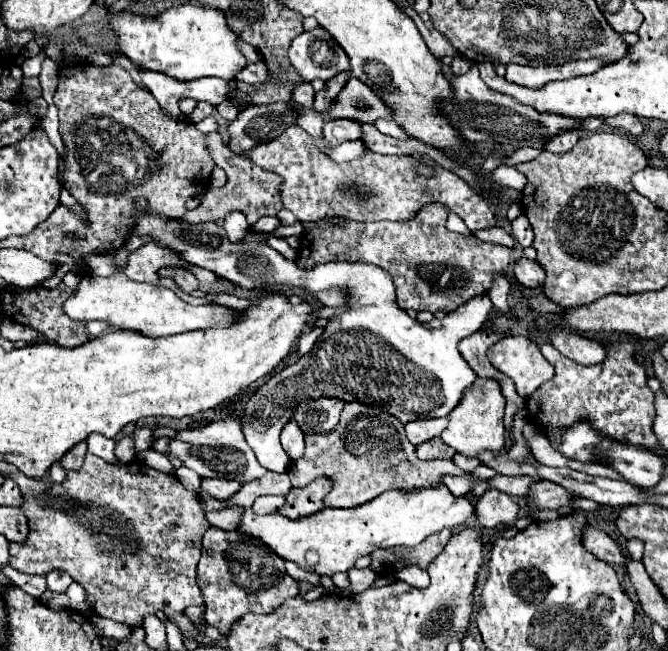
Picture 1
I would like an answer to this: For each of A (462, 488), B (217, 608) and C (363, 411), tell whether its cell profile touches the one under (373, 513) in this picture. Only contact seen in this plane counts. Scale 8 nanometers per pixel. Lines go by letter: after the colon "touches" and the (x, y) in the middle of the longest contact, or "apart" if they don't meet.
A: touches (451, 491)
B: touches (262, 543)
C: touches (380, 494)

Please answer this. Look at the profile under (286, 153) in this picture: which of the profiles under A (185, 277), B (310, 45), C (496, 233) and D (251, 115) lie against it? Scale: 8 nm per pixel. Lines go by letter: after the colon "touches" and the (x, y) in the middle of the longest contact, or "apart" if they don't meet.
A: apart
B: apart
C: touches (484, 228)
D: touches (269, 140)

